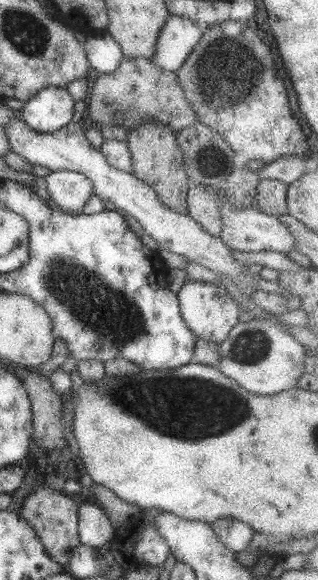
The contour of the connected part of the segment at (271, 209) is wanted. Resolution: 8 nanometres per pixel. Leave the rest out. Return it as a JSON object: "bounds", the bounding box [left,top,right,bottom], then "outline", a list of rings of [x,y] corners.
{"bounds":[254,179,287,216],"outline":[[[276,179],[260,180],[255,189],[254,206],[263,214],[274,216],[286,214],[287,184]]]}

